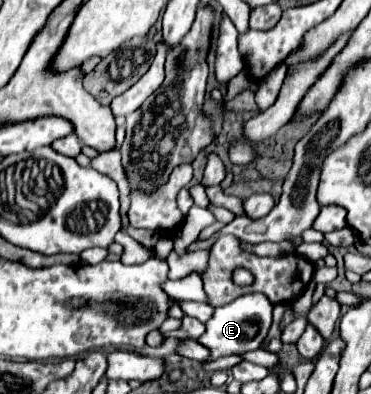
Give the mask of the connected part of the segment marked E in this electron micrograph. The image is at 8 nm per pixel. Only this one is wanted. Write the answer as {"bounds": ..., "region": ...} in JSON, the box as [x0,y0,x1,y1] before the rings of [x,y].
{"bounds":[197,294,273,362],"region":[[[245,294],[245,296],[239,296],[237,300],[229,302],[227,306],[215,308],[213,316],[205,324],[203,336],[197,338],[197,342],[209,350],[209,358],[205,358],[203,362],[213,362],[223,356],[245,354],[245,352],[261,348],[261,344],[271,328],[271,322],[273,322],[273,306],[265,298],[265,294]]]}

